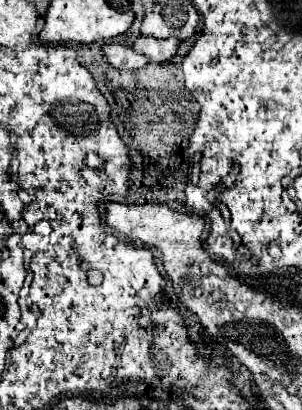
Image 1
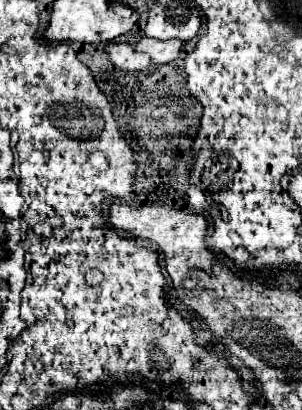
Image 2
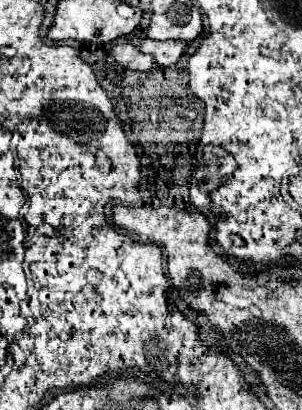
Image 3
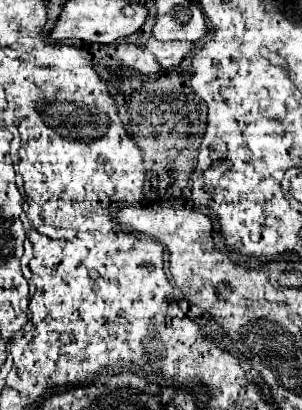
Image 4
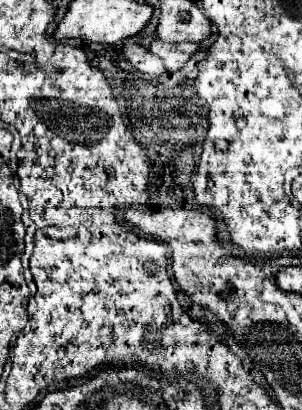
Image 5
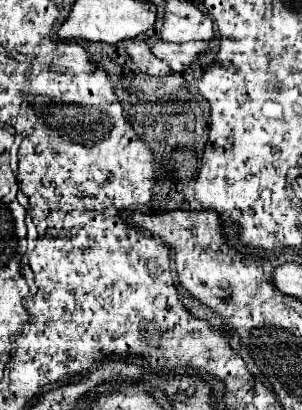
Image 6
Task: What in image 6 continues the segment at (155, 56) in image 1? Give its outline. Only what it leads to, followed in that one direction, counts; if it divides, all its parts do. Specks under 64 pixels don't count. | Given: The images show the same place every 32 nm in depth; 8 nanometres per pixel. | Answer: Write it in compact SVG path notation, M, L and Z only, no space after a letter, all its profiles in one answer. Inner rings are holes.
M156 40L152 44L152 52L162 58L170 68L172 72L182 72L186 70L198 54L202 52L208 52L210 46L206 42L184 42L184 44L170 44L170 42L162 42L162 40Z

